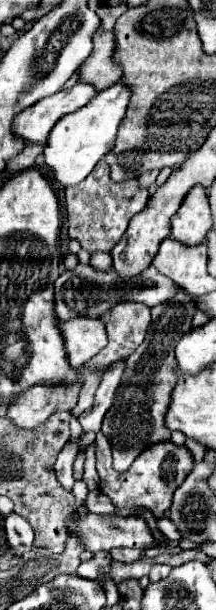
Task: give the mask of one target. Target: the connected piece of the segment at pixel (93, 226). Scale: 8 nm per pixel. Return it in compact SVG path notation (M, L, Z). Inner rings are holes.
M99 161L95 169L83 179L79 185L73 185L71 189L65 189L65 207L69 207L69 239L77 239L81 247L89 253L95 251L109 251L117 245L117 241L123 237L129 221L133 215L137 215L149 201L149 191L145 187L139 187L137 177L115 183L109 177L109 165L107 161Z

